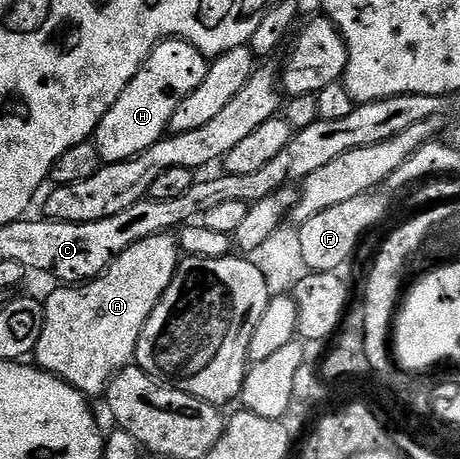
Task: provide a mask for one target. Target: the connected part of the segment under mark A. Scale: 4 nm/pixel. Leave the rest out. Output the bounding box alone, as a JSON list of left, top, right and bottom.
[34,233,180,399]

